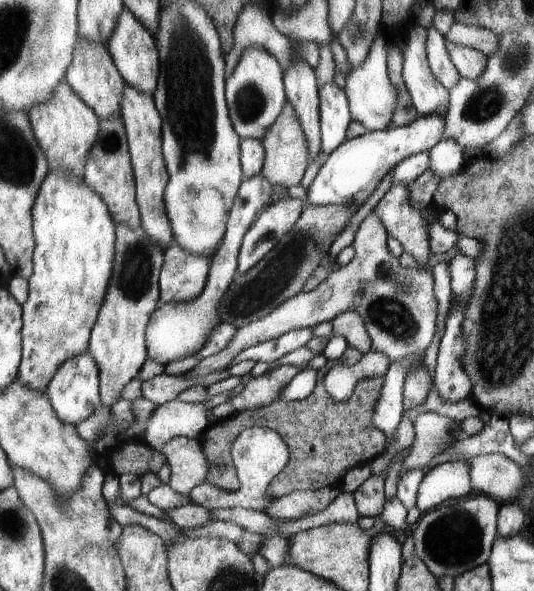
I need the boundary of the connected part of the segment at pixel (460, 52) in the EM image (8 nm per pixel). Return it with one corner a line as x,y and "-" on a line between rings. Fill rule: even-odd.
445,38
445,47
450,56
450,62
454,64
454,68
461,77
476,80
482,76
487,60
487,56
482,52
464,45
454,45
448,42
448,38

